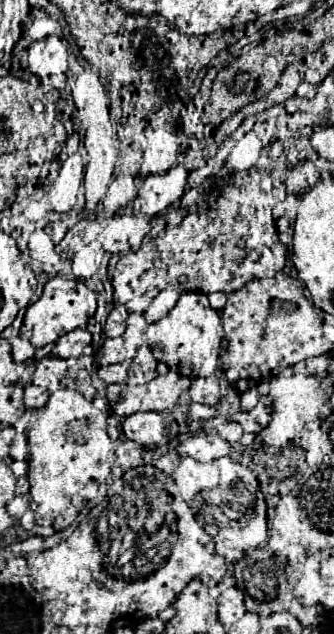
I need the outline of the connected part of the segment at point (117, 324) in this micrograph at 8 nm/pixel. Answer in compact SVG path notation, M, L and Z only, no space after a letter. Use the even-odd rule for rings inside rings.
M112 310L104 324L106 336L120 336L124 330L126 330L126 318L118 310Z

